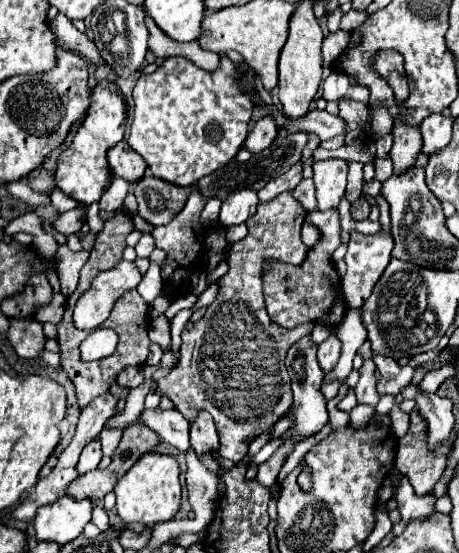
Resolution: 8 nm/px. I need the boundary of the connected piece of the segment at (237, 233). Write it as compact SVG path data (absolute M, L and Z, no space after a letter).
M245 223L230 227L227 230L226 239L230 244L242 240L248 234L248 228Z

